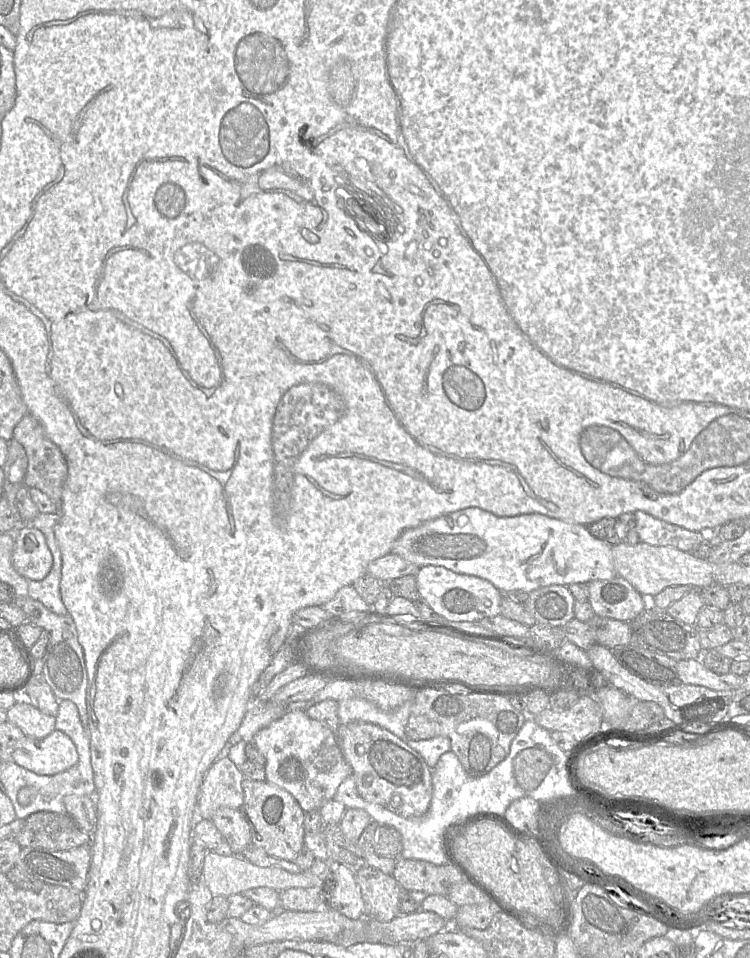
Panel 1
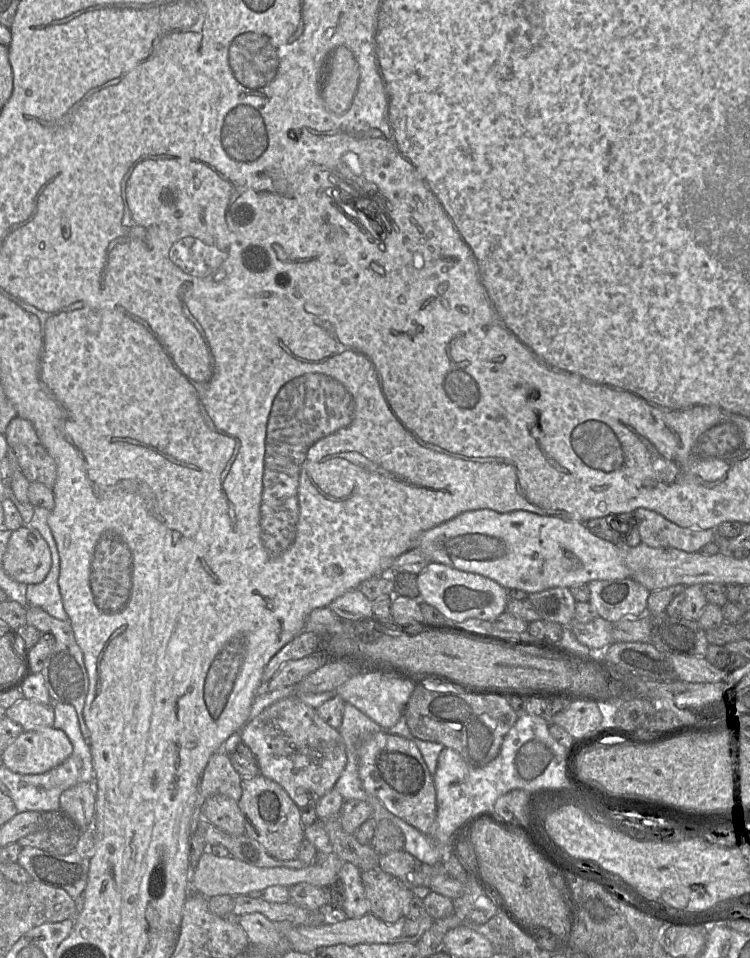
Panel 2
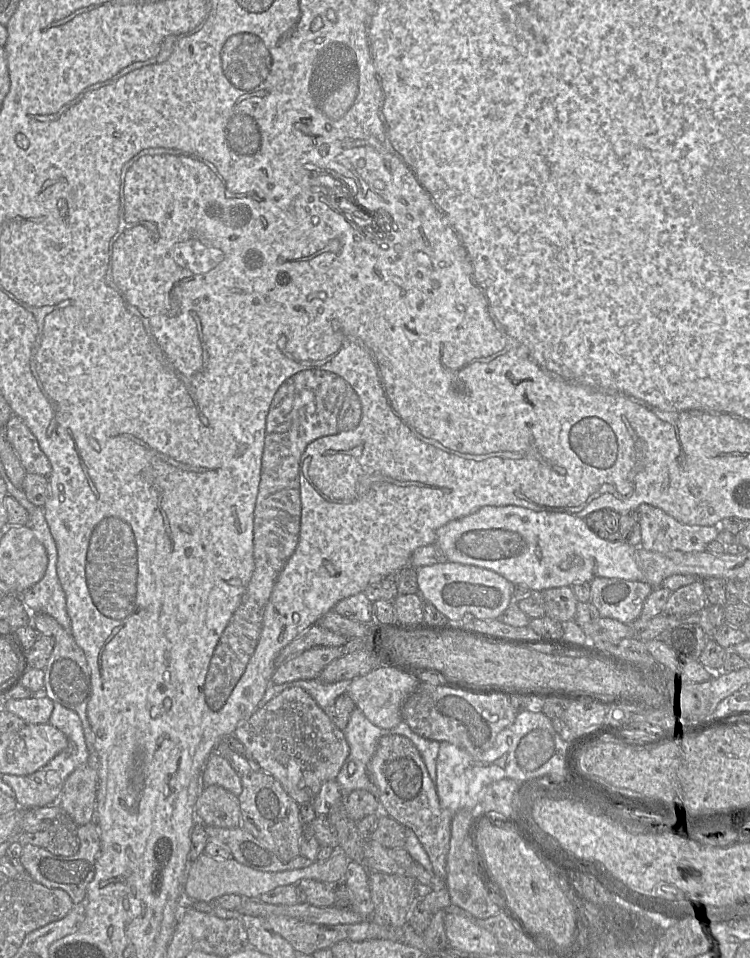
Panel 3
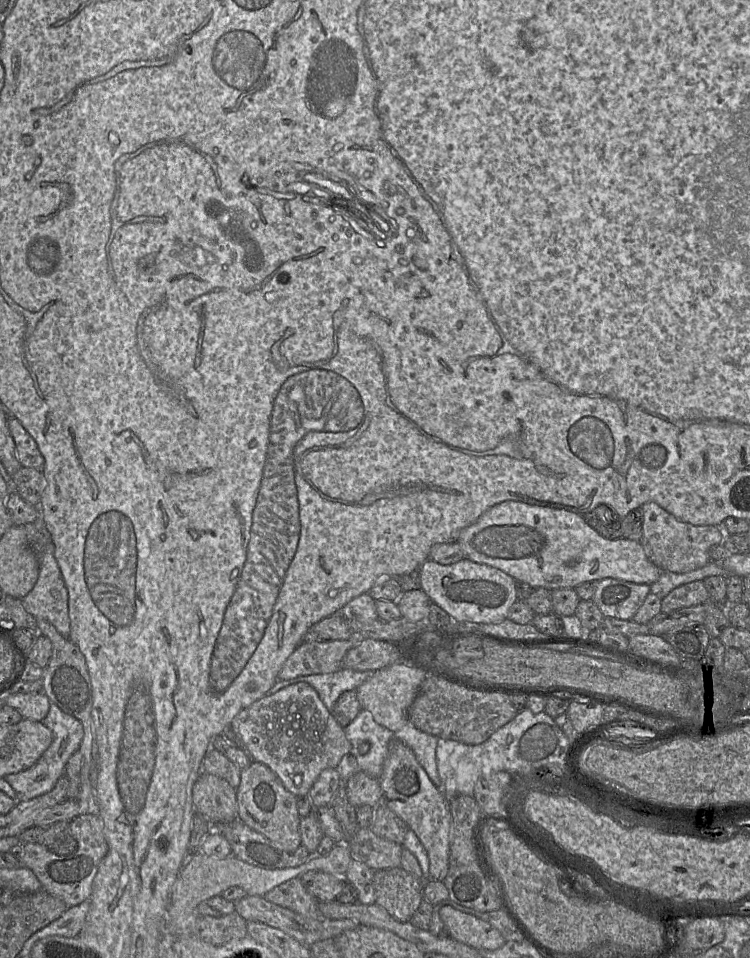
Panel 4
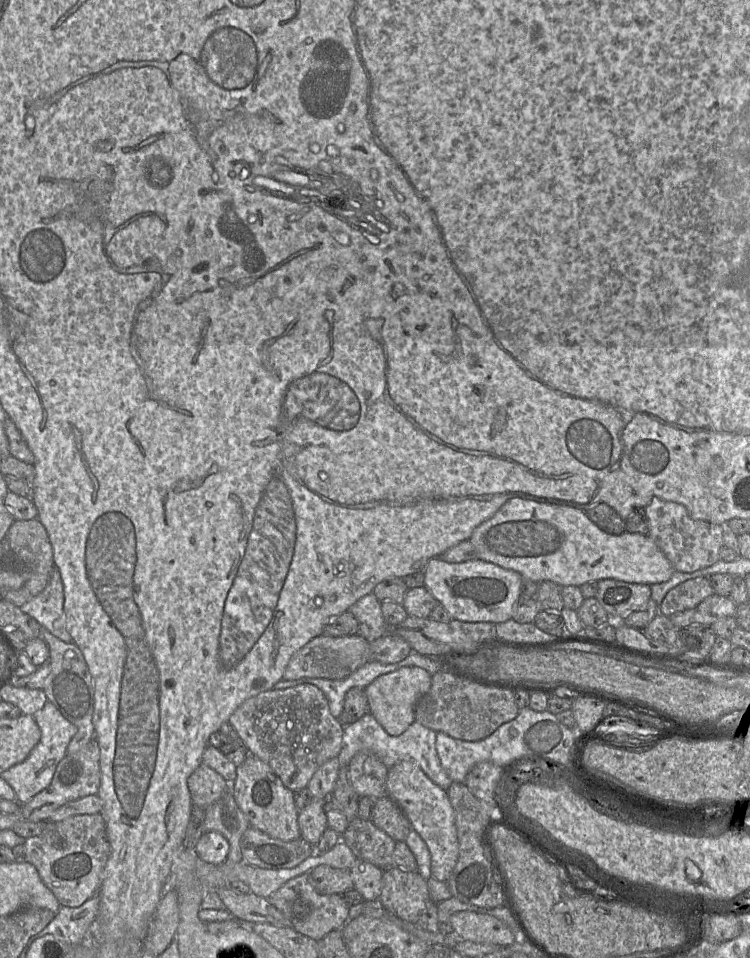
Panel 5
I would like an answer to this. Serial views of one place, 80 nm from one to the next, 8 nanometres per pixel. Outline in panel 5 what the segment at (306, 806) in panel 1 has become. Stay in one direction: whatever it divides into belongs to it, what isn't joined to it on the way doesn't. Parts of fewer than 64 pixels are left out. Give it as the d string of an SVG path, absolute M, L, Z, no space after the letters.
M308 683L251 697L233 712L228 722L245 742L247 751L267 763L293 792L307 788L317 769L338 757L342 749L345 726L332 716L325 694Z

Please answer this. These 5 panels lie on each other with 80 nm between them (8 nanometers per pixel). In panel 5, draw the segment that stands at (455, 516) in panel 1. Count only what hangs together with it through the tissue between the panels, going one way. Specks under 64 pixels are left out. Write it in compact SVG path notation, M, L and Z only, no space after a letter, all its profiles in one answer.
M523 498L509 499L491 518L477 526L468 540L475 547L478 559L514 570L523 578L537 583L552 581L561 586L580 587L590 581L615 579L652 585L666 582L675 571L648 535L627 531L612 535L601 530L581 510L540 504Z

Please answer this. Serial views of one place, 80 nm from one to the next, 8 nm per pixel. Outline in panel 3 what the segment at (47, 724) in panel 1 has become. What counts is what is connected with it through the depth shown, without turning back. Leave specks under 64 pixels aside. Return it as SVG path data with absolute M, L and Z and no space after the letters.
M41 693L24 699L10 699L5 702L5 710L23 719L26 724L46 724L53 705L54 702Z

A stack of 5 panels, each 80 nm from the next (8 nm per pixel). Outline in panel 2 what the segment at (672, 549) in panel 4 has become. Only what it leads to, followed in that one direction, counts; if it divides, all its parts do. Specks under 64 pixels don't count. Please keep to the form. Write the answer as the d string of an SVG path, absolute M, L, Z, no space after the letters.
M638 508L633 512L636 516L641 542L653 548L675 548L688 553L699 552L704 545L712 542L716 533L716 530L680 527L661 514L645 508Z

